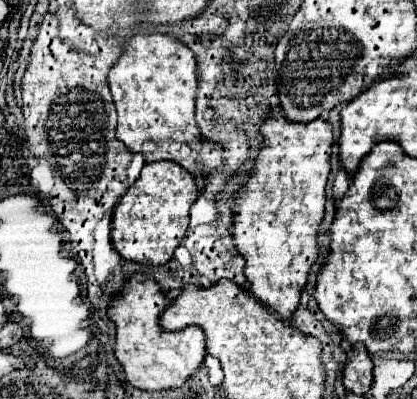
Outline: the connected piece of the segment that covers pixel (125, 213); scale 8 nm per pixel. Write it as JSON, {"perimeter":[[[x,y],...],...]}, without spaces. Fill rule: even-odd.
{"perimeter":[[[161,160],[145,164],[141,176],[129,186],[113,212],[111,242],[115,250],[129,262],[147,266],[167,264],[189,226],[189,208],[195,202],[193,196],[197,198],[193,176],[185,168],[177,166],[177,162]]]}

